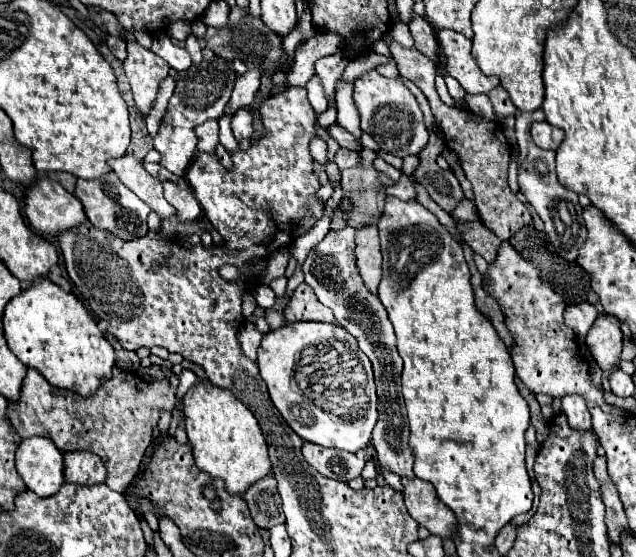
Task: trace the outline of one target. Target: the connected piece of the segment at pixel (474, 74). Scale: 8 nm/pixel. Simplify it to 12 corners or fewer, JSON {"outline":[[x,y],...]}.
{"outline":[[436,32],[444,68],[468,94],[488,94],[488,78],[470,56],[470,40],[460,32]]}

